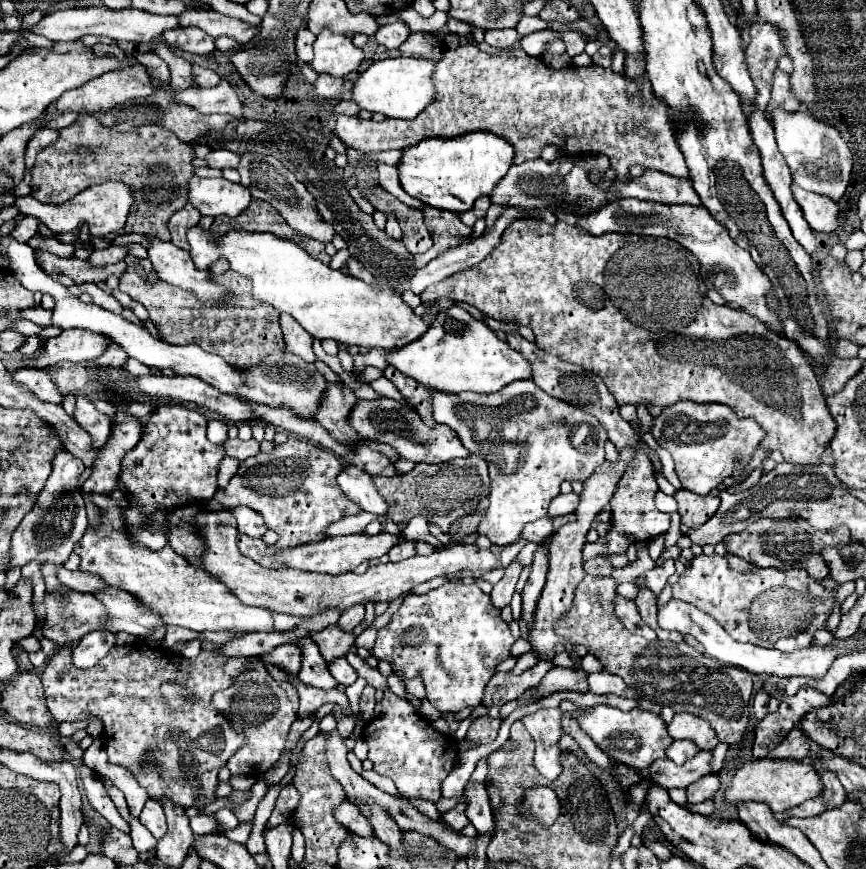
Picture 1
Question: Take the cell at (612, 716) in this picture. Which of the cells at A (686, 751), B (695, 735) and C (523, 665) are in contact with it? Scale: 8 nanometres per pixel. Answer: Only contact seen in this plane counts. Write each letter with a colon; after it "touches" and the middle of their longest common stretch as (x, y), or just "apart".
A: touches (666, 748)
B: touches (669, 733)
C: apart

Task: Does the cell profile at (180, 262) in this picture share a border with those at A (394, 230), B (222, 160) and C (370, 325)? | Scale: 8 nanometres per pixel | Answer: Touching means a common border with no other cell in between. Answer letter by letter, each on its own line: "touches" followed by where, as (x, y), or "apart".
A: apart
B: apart
C: touches (194, 264)

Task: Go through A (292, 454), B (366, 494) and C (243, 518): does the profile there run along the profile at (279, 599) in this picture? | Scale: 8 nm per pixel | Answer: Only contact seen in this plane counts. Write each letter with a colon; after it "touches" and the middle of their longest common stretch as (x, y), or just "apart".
A: touches (216, 509)
B: apart
C: touches (235, 520)

